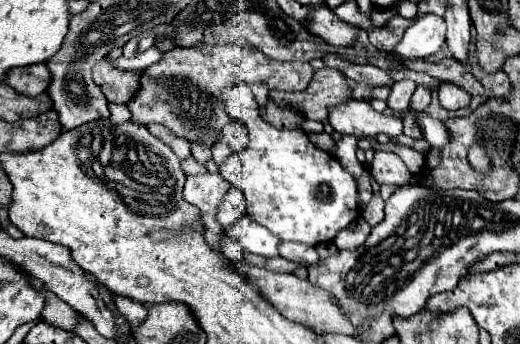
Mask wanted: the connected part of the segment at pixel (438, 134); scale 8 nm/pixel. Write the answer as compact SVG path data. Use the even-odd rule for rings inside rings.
M418 114L418 116L416 116L416 122L418 122L418 126L420 126L420 130L422 130L422 134L424 134L424 138L426 138L426 142L428 142L430 146L440 148L440 146L446 144L448 132L446 132L446 128L444 128L444 124L442 124L440 120L434 120L434 118L430 118L430 116Z

